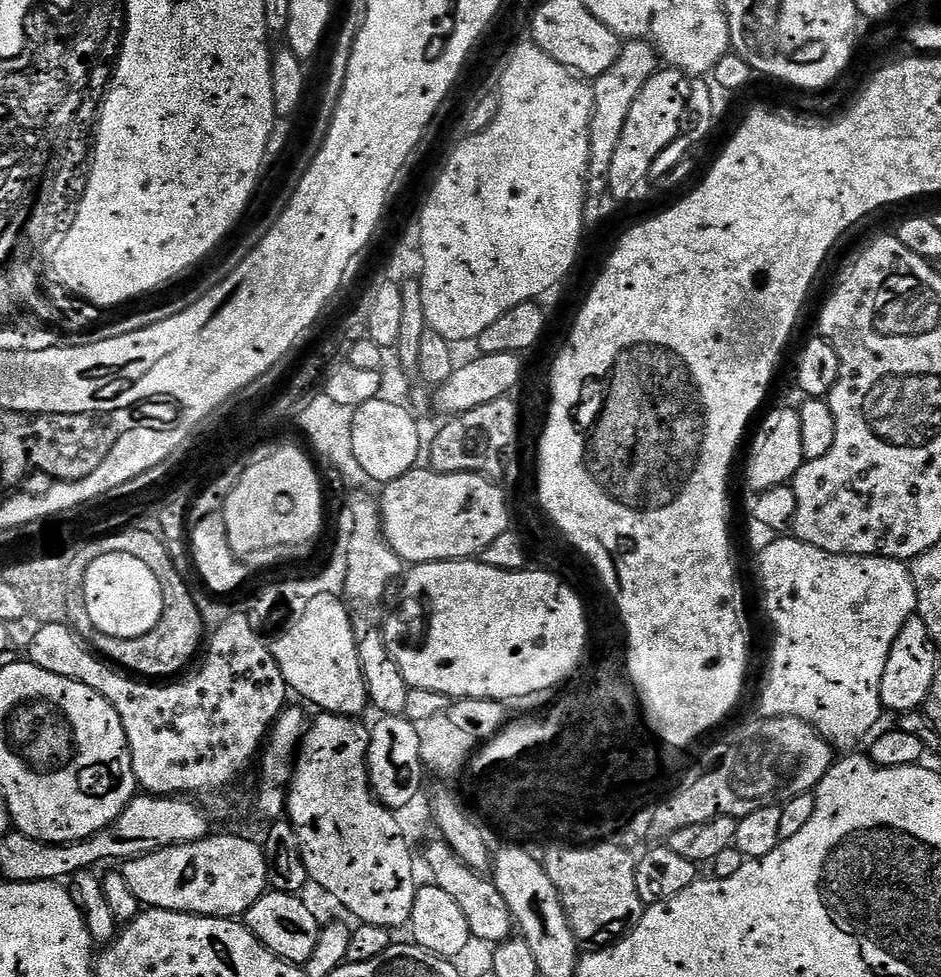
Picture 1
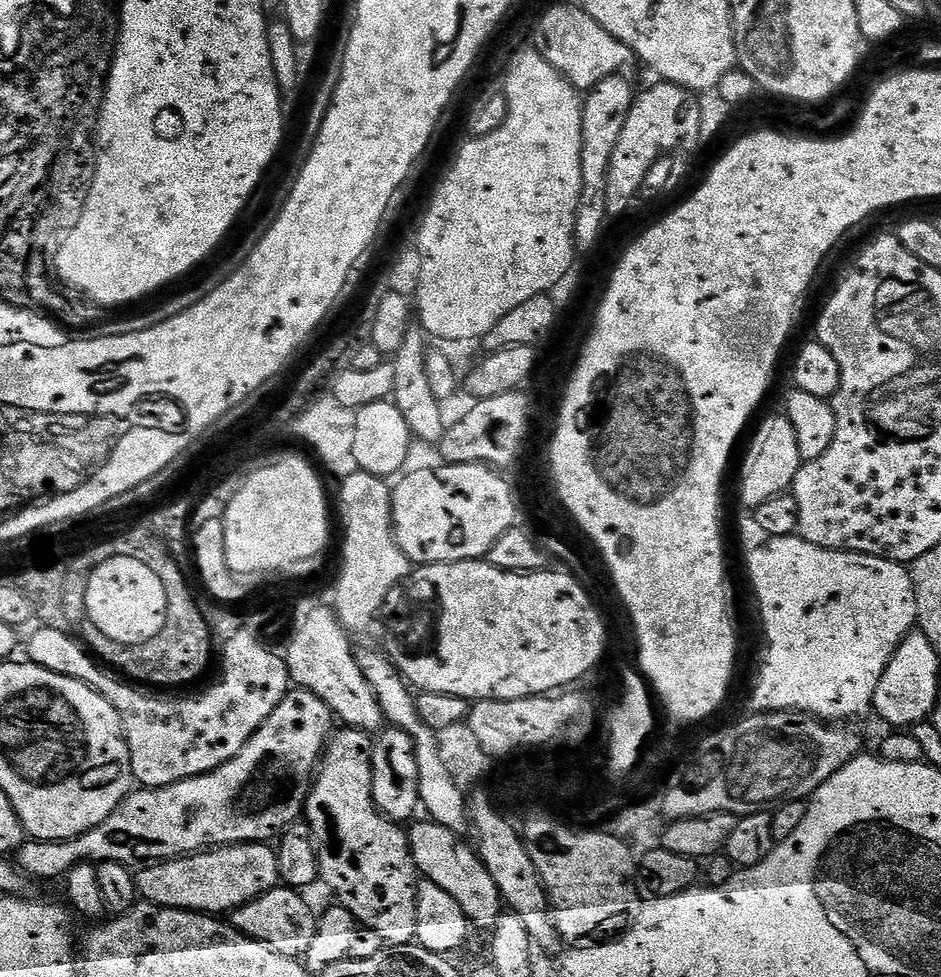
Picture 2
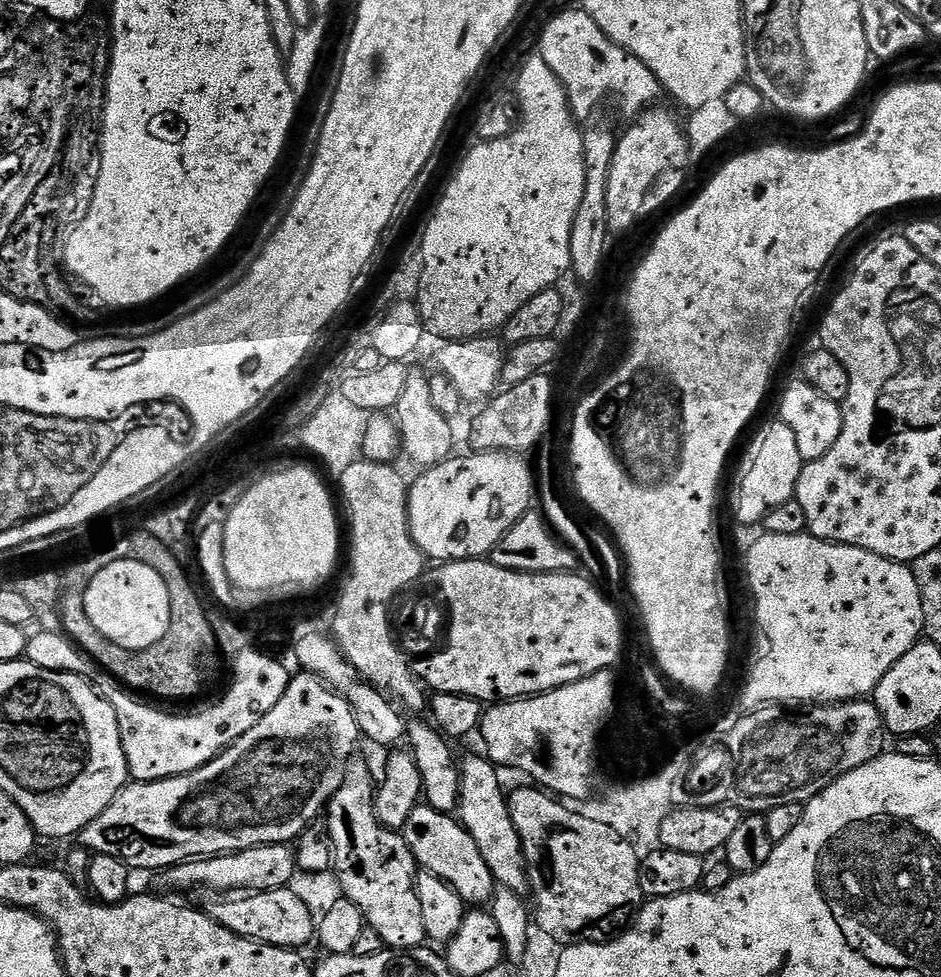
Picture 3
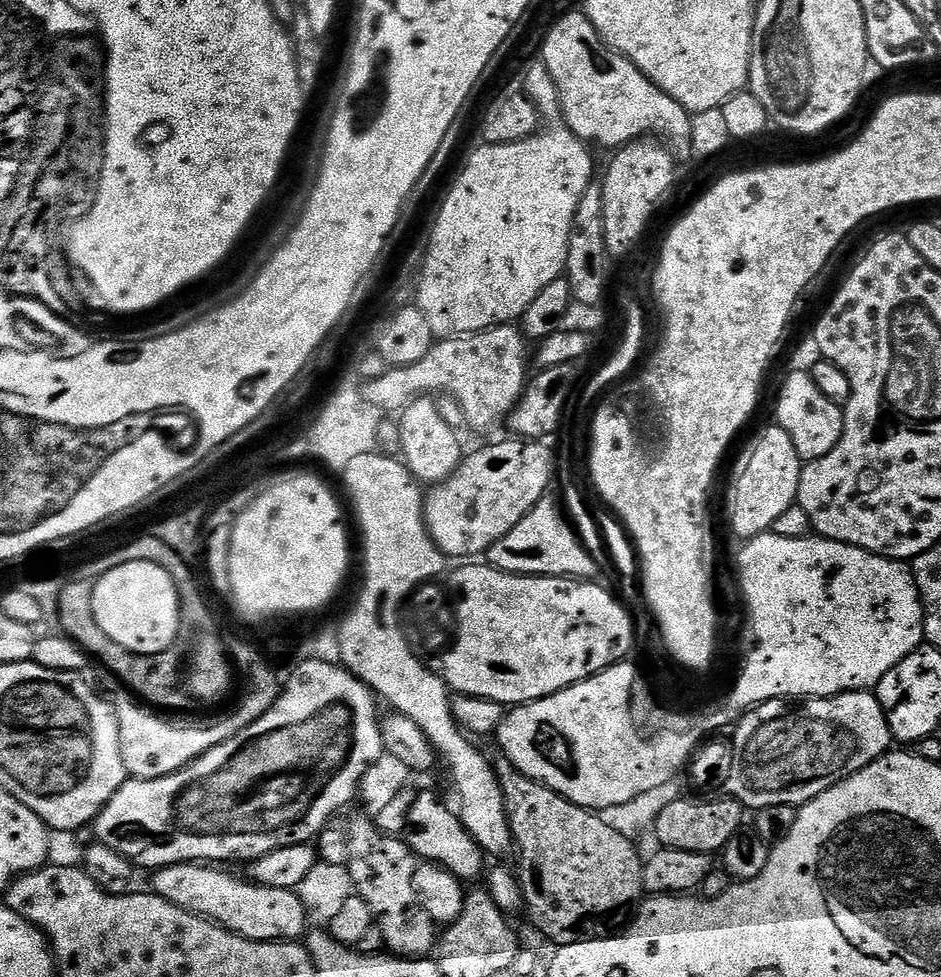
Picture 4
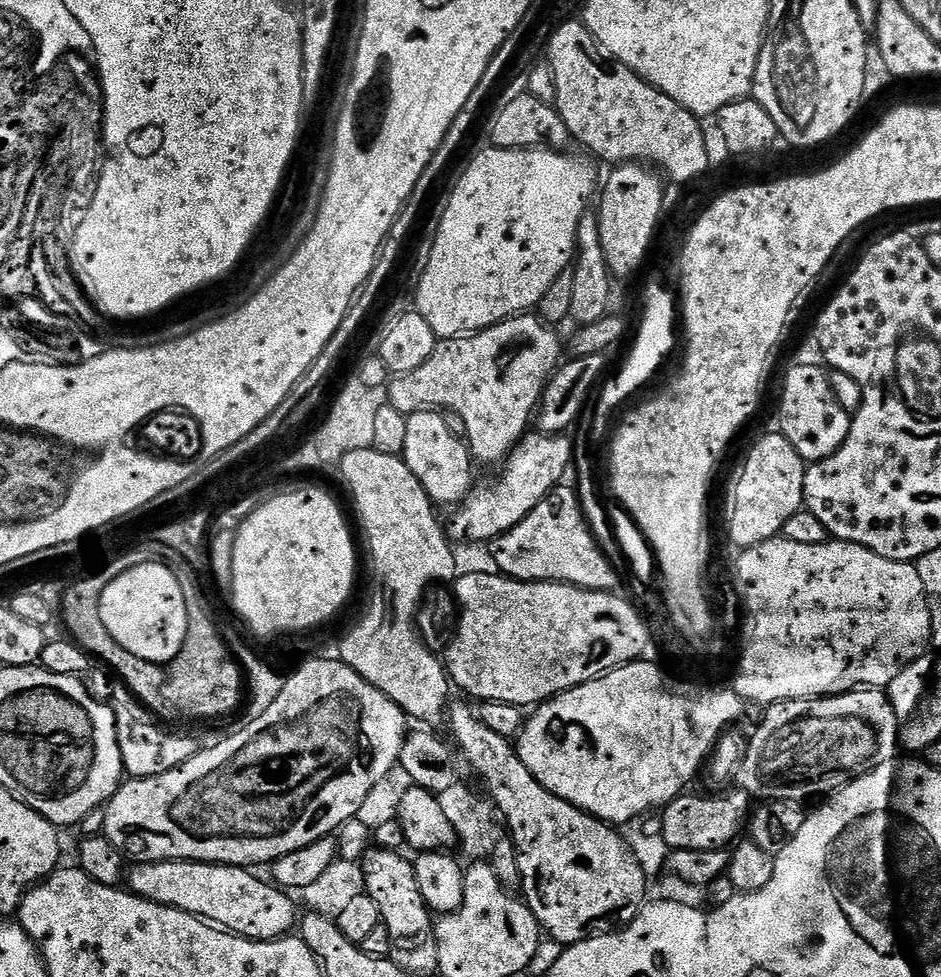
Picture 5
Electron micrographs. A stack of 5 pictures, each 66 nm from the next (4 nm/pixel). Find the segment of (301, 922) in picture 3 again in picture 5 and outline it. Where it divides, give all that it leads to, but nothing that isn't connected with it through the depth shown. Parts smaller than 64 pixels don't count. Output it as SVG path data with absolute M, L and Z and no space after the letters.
M157 860L155 862L140 862L136 869L129 871L126 884L137 896L146 898L155 904L165 904L168 908L177 908L189 912L202 920L207 920L213 926L219 926L223 931L234 932L247 940L279 940L289 935L297 927L298 911L285 889L269 882L259 880L246 868L234 868L226 864L201 864L194 860Z

